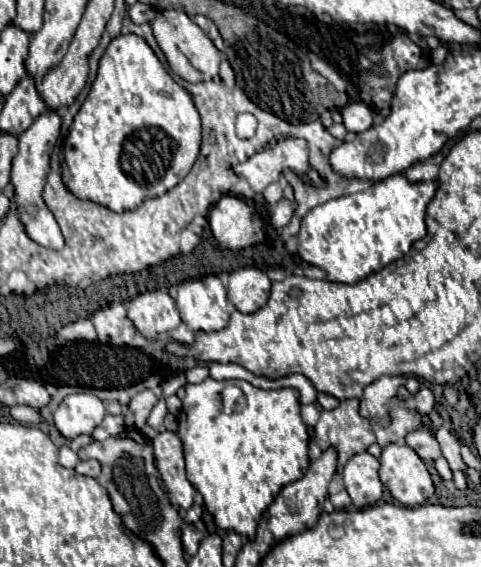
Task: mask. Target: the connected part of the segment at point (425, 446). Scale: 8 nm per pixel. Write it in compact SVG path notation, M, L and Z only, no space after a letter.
M418 429L418 431L412 431L408 437L406 437L406 443L420 455L420 459L424 461L436 461L442 457L442 451L440 451L440 445L434 437L432 431L428 429Z

